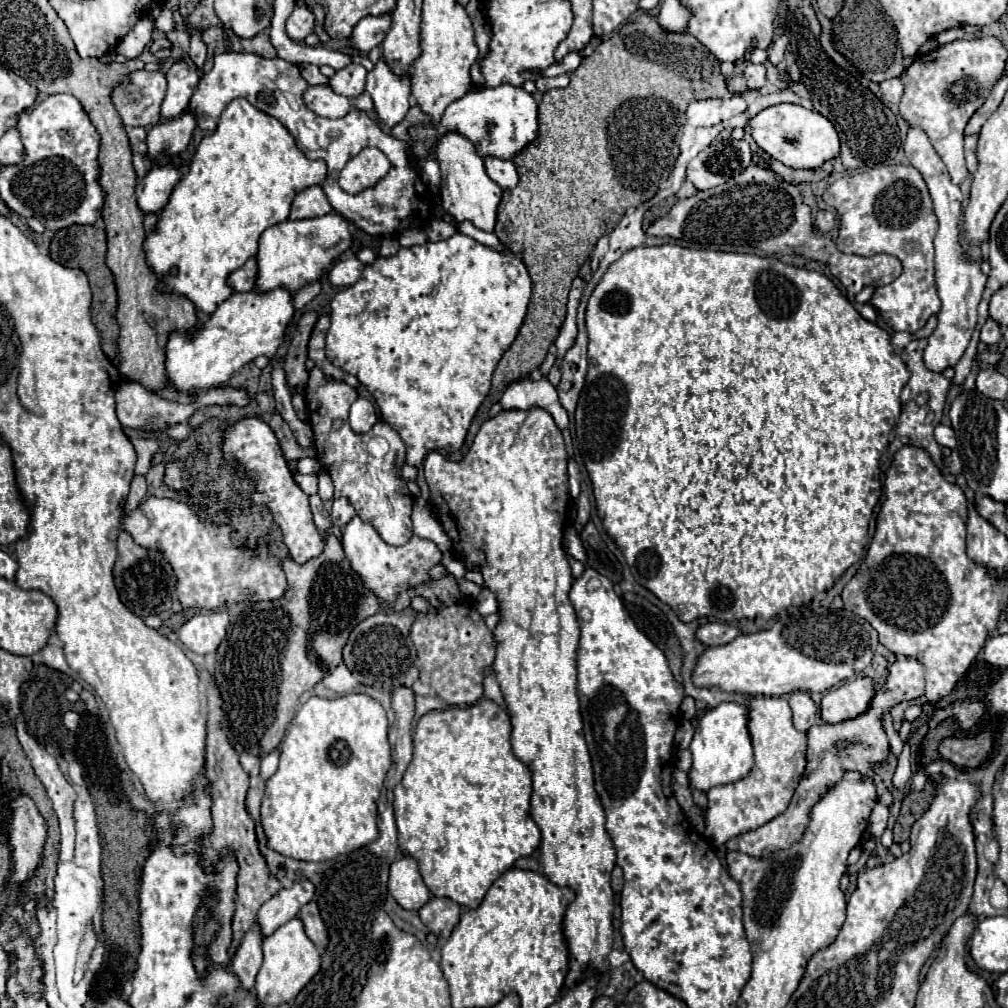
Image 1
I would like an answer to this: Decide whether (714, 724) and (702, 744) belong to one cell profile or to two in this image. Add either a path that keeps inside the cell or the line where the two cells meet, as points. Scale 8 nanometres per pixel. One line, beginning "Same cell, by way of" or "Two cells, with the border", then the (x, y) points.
Same cell, by way of (703, 754), (699, 746)

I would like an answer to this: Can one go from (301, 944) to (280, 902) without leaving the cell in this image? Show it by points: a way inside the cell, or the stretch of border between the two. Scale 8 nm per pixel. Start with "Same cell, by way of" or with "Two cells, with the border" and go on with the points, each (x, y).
Two cells, with the border (264, 938), (269, 937), (281, 925), (298, 916)

